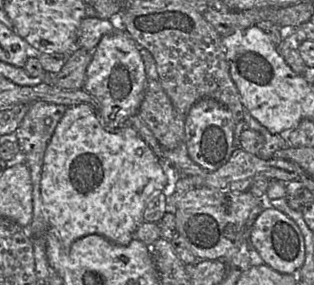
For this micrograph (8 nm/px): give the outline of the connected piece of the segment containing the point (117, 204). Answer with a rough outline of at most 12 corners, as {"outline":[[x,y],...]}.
{"outline":[[66,109],[40,190],[63,251],[128,245],[166,185],[134,128]]}

